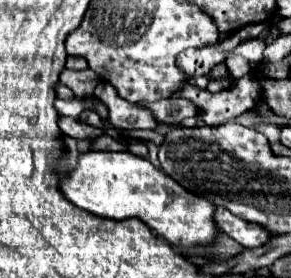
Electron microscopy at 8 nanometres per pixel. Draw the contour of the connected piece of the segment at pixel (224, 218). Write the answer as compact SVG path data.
M217 207L217 225L223 233L227 233L229 237L233 237L235 241L239 241L243 247L251 249L251 247L259 247L265 241L269 241L269 233L265 229L261 229L259 225L247 223L245 219L229 213L225 207Z

